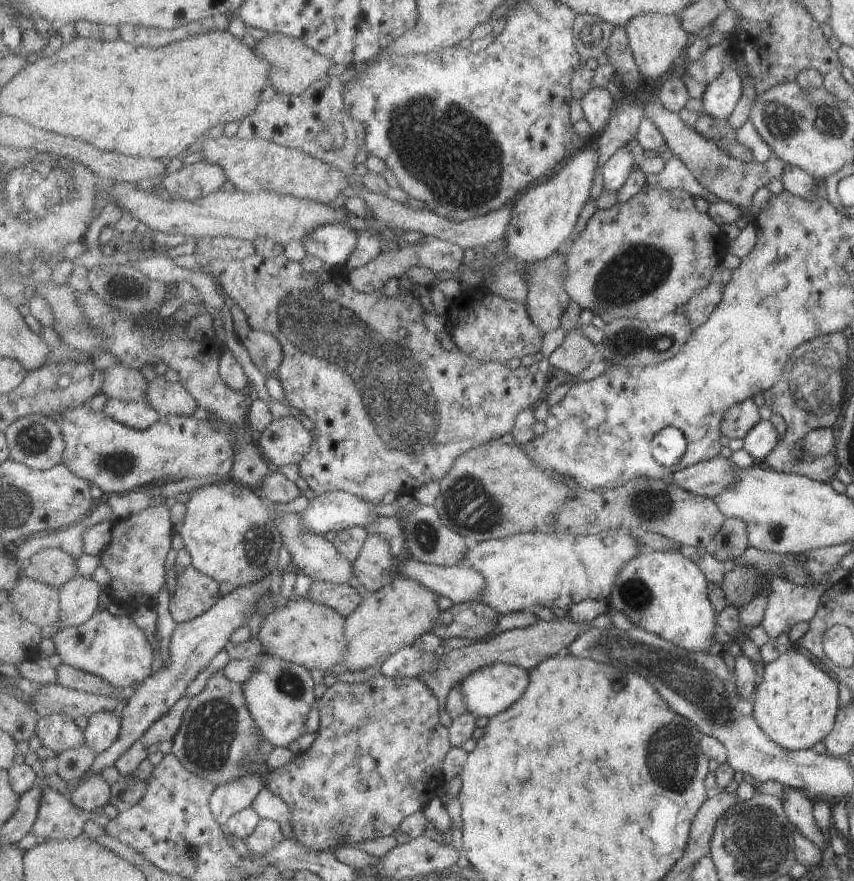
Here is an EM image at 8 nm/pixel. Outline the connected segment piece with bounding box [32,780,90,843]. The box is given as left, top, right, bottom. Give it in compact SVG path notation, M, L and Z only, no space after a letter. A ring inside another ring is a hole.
M41 780L44 796L41 811L33 828L39 843L73 841L85 836L84 828L90 819L88 813L76 808L65 792L50 788Z

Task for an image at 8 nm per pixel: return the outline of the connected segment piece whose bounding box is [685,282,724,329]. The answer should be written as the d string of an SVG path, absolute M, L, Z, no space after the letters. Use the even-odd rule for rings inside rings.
M719 282L709 284L708 287L698 291L686 305L686 316L691 320L695 329L702 326L709 319L717 304L721 302L723 288L724 286Z

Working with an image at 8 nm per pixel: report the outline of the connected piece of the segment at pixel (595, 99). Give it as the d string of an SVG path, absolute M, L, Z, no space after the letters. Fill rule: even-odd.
M593 87L582 98L582 106L585 112L584 118L590 121L596 132L603 132L614 115L614 95L607 88Z

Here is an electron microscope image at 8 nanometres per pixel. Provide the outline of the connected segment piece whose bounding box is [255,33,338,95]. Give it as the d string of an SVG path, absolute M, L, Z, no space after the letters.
M282 33L271 34L267 39L259 42L255 50L275 64L275 70L271 73L271 82L280 93L306 94L328 72L332 72L334 64L338 63L334 57L323 55L305 40L292 38Z

